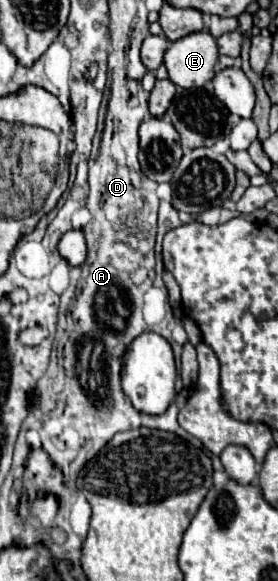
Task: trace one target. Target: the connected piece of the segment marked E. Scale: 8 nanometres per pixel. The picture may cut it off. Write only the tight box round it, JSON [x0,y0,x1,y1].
[165,32,217,88]

